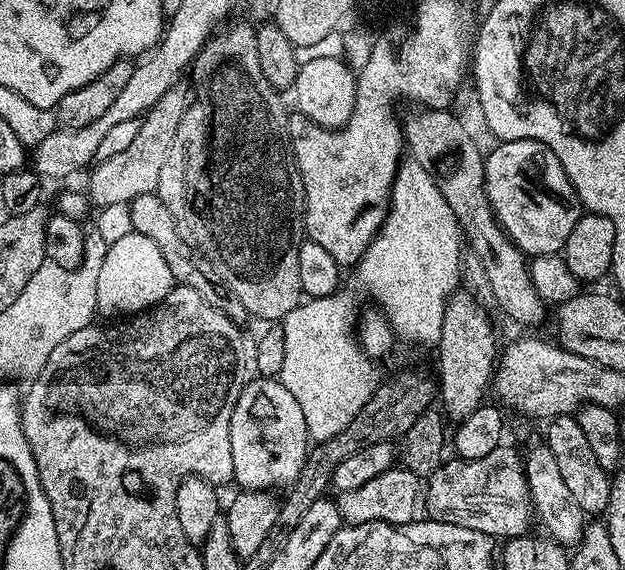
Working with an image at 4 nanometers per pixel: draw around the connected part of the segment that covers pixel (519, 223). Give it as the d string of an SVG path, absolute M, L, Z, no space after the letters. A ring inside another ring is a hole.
M504 141L495 144L493 148L485 154L486 162L486 193L490 196L490 203L494 207L494 212L498 218L498 222L502 224L503 231L509 235L514 246L522 253L526 254L527 258L533 259L536 257L552 257L561 254L568 243L568 235L572 235L572 227L576 227L580 216L580 202L578 193L574 189L574 185L568 179L568 175L564 171L564 167L560 163L560 159L556 159L556 155L544 143L539 141Z

